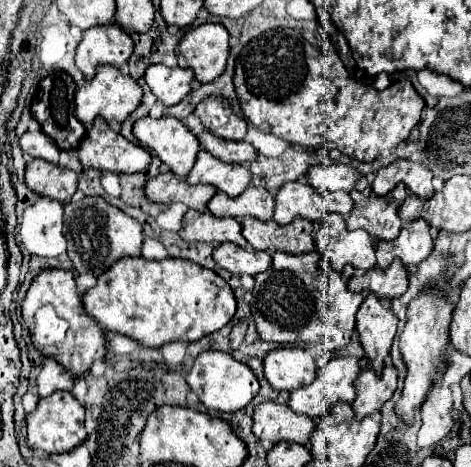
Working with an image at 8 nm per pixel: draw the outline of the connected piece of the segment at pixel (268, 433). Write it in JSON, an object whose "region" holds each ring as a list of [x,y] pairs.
{"region":[[[264,401],[254,409],[254,435],[272,443],[292,441],[300,445],[310,443],[314,421],[306,415],[294,413],[288,405]]]}

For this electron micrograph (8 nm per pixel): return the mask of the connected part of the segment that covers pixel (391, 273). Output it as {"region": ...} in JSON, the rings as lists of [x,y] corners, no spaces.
{"region":[[[394,259],[390,263],[390,267],[380,271],[380,281],[370,283],[368,289],[372,289],[372,293],[376,293],[382,299],[394,299],[398,295],[404,295],[408,289],[408,273],[406,273],[402,261]]]}

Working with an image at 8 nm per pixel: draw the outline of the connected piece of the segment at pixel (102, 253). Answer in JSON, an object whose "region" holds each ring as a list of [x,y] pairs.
{"region":[[[84,197],[82,201],[64,205],[64,237],[68,241],[68,257],[78,273],[100,277],[116,259],[138,257],[142,249],[142,225],[106,203],[102,197]]]}

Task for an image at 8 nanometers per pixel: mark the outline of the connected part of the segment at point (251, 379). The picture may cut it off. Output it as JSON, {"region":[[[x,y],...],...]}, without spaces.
{"region":[[[204,351],[196,357],[192,371],[188,373],[188,385],[190,389],[198,395],[198,399],[206,405],[210,411],[224,411],[224,413],[234,413],[242,407],[246,407],[254,395],[258,393],[260,385],[254,373],[250,371],[248,365],[236,361],[232,355],[224,351]]]}

